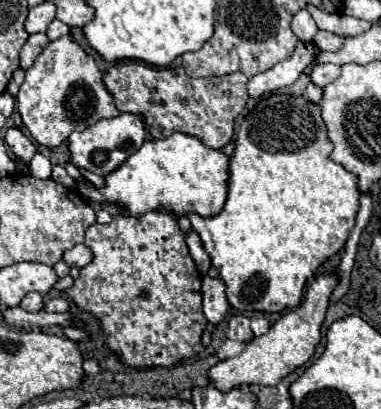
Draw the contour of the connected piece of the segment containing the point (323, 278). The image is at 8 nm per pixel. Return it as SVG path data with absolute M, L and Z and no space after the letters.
M336 271L318 275L314 279L314 283L308 287L304 303L300 303L296 309L282 315L270 327L270 331L266 335L252 339L238 357L230 357L230 359L224 359L218 365L214 365L208 375L216 383L216 387L220 391L228 391L228 389L234 389L240 385L252 385L252 383L278 385L280 379L284 379L288 373L292 373L294 369L308 363L320 343L320 335L322 335L320 329L326 319L326 307L330 305L330 297L332 297L332 291L338 285L338 281L340 281L340 277Z

